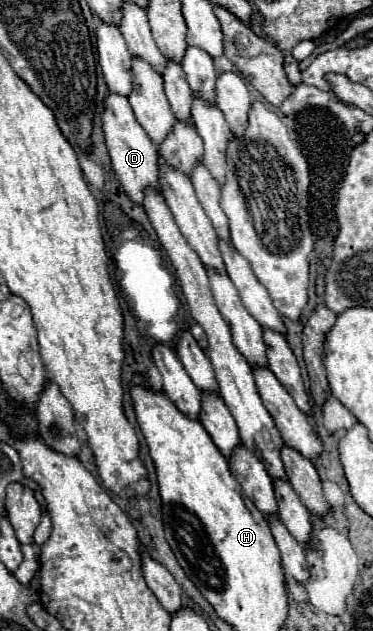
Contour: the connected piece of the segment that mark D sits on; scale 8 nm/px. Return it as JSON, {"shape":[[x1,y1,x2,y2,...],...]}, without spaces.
{"shape":[[116,92,106,94,104,112,102,112,102,130,104,130,104,138,106,138,106,146,108,146,108,154,110,154,114,172,118,174,128,196,134,202,142,204,142,196,144,196,142,190,146,186,154,186,158,190,158,182,156,182,156,178,158,178,158,152,156,152,156,144,152,144,150,136,136,122,126,96,120,96]]}

